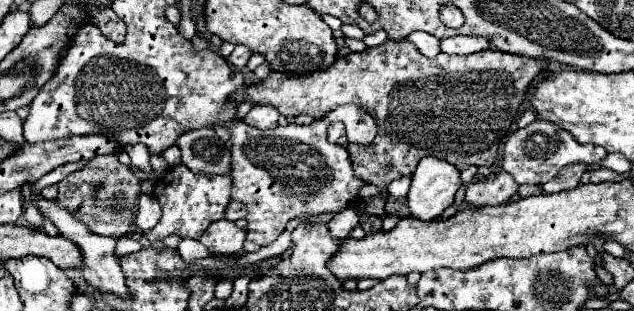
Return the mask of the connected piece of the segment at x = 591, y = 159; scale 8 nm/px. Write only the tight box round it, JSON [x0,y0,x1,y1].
[502,121,608,185]

